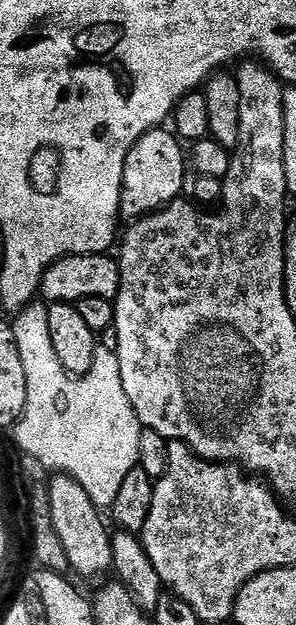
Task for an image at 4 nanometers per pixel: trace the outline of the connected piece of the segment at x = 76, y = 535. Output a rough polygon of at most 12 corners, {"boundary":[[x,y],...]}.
{"boundary":[[71,476],[48,479],[69,569],[109,574],[111,530]]}

